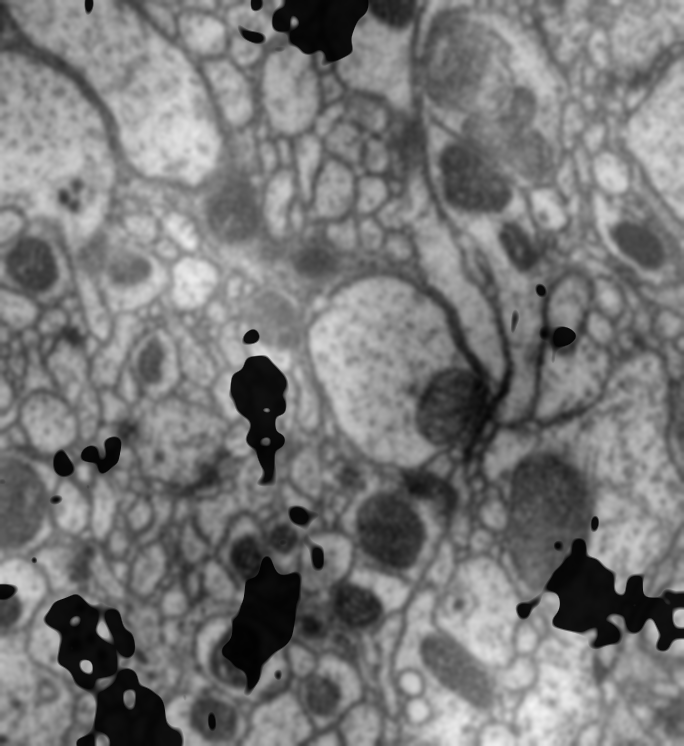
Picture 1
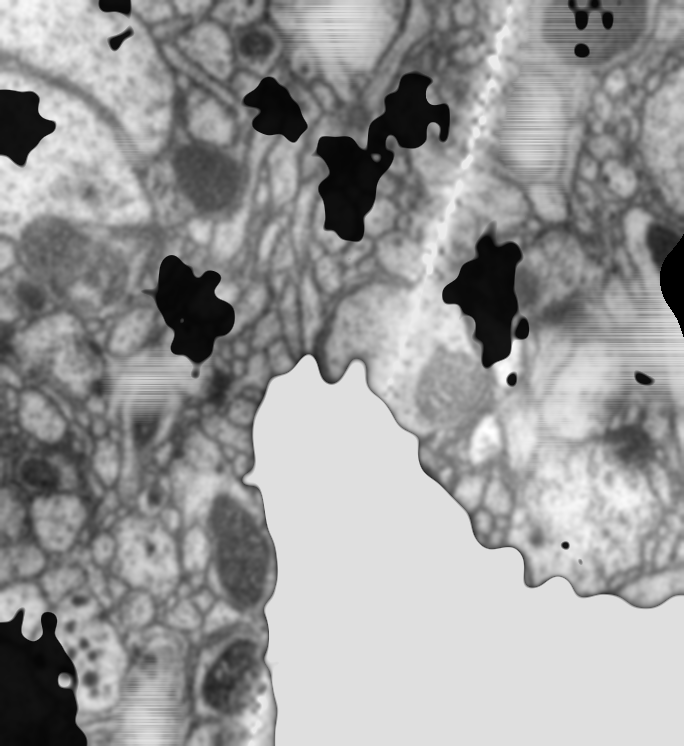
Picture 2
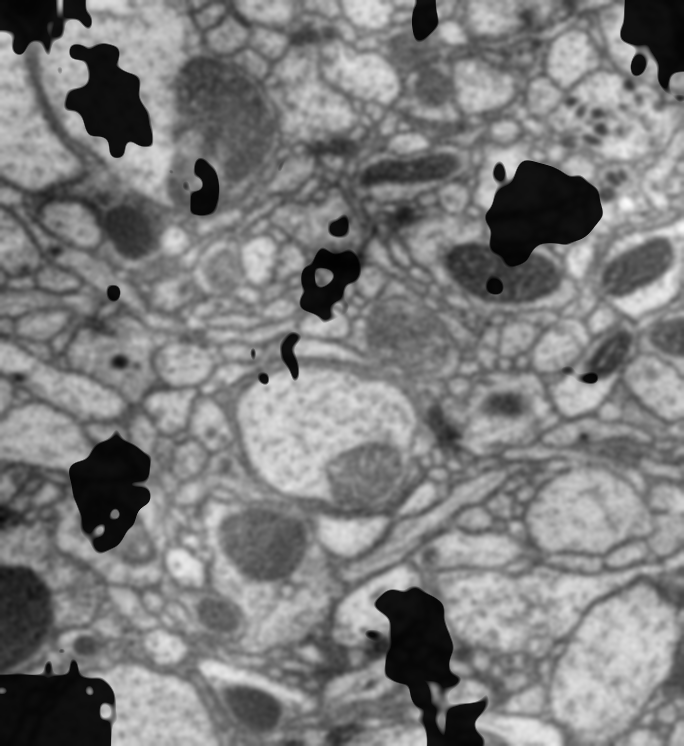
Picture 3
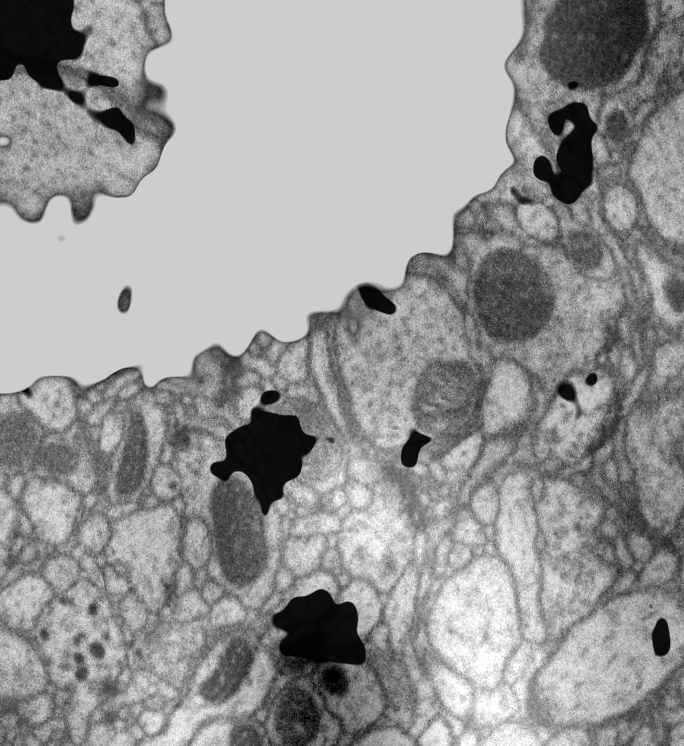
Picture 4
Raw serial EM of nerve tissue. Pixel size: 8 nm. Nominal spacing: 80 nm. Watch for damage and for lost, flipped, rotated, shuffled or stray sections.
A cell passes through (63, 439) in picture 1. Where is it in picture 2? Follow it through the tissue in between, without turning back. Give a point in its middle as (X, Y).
(39, 418)

